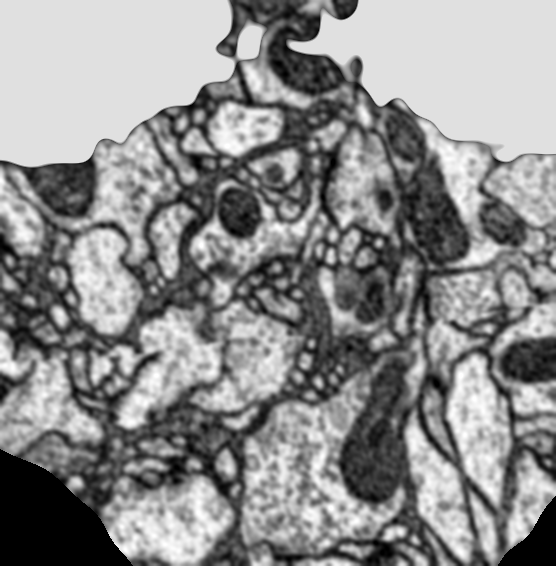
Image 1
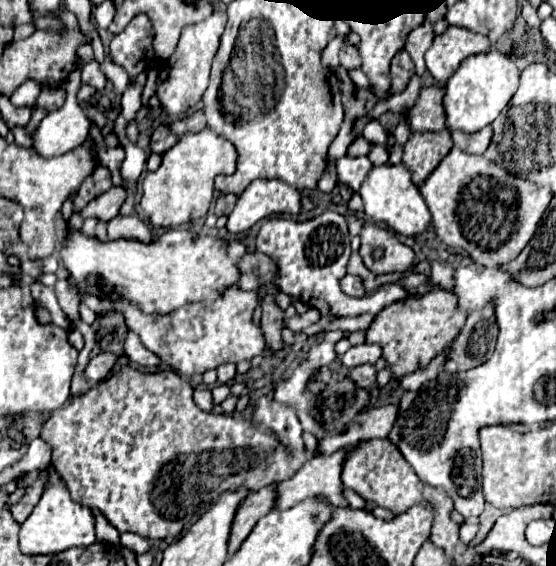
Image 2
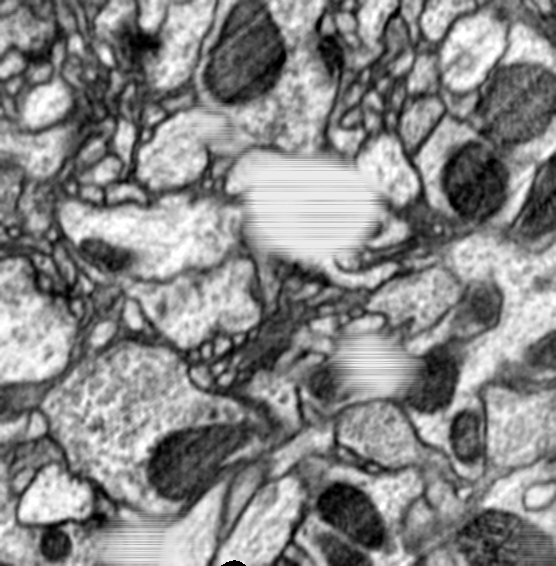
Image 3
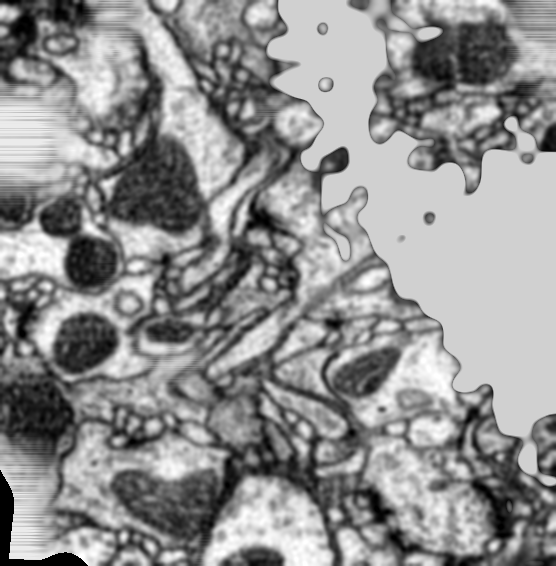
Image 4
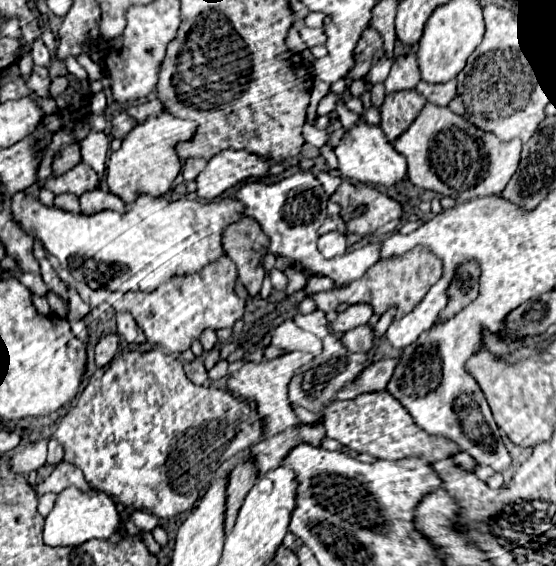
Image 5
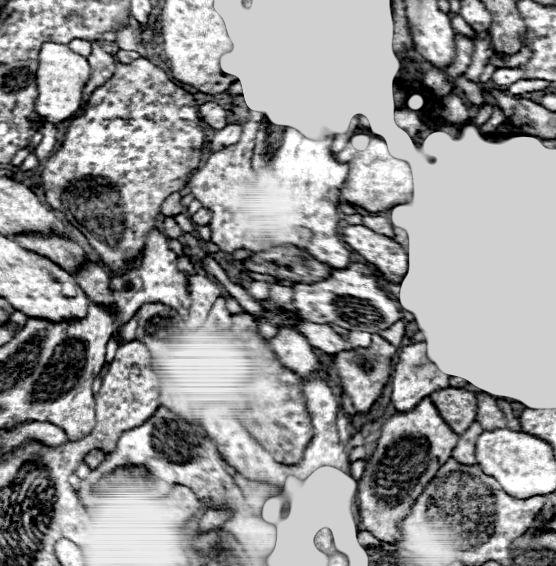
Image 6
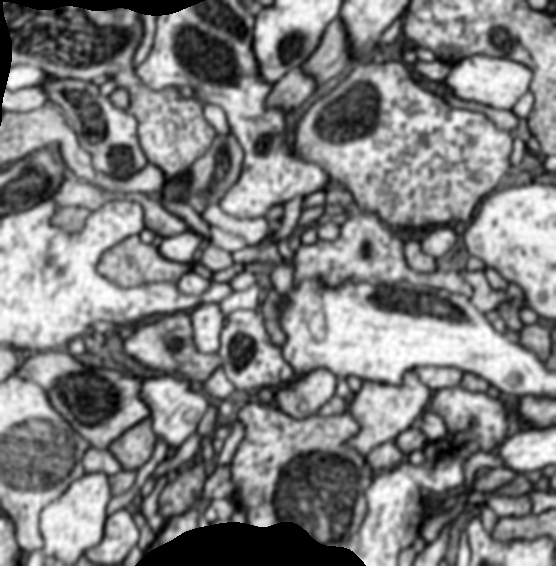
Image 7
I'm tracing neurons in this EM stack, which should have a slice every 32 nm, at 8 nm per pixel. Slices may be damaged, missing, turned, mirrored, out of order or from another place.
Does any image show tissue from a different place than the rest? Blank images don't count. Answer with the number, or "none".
4

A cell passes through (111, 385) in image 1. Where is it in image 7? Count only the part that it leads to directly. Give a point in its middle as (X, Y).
(472, 382)

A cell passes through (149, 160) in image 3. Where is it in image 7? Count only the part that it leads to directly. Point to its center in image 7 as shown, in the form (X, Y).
(382, 409)

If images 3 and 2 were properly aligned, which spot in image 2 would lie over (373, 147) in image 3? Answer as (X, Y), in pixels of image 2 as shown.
(379, 174)

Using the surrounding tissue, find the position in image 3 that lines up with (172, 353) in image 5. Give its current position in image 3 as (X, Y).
(179, 351)

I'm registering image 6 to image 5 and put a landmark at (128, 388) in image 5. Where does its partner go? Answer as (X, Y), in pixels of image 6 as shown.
(171, 133)

